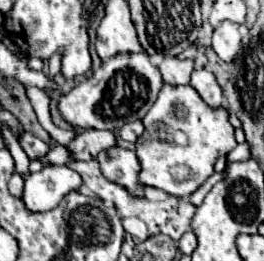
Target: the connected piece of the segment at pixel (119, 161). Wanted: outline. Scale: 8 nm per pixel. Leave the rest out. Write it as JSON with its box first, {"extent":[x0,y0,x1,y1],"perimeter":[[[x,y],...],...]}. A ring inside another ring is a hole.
{"extent":[97,147,143,197],"perimeter":[[[111,147],[97,155],[97,161],[101,165],[101,171],[105,179],[121,185],[129,195],[143,197],[143,185],[139,183],[139,171],[141,165],[137,161],[137,155],[123,147]]]}

